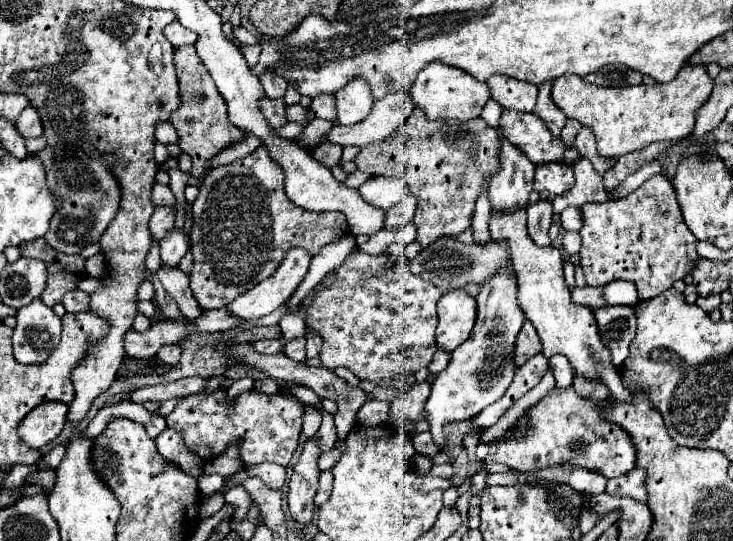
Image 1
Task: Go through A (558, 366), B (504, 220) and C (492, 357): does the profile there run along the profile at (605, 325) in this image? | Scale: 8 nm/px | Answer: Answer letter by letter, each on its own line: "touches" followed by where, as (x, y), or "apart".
A: apart
B: touches (600, 337)
C: apart

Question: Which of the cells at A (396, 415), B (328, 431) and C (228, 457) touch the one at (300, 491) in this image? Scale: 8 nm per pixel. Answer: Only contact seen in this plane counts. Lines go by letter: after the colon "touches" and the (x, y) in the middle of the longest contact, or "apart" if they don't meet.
A: apart
B: touches (320, 442)
C: apart

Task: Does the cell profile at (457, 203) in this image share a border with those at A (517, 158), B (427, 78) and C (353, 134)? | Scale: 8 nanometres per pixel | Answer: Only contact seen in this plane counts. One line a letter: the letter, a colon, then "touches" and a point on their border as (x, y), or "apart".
A: touches (497, 156)
B: touches (443, 118)
C: touches (391, 132)

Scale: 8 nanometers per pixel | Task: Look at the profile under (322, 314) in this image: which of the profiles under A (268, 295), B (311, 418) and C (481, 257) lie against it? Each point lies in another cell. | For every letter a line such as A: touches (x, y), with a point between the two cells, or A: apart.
A: apart
B: apart
C: touches (423, 278)

